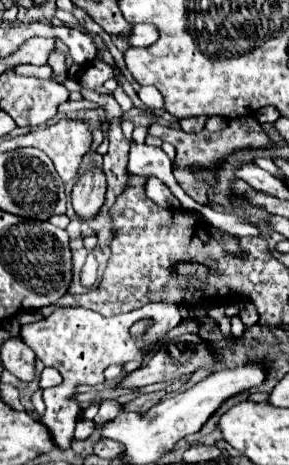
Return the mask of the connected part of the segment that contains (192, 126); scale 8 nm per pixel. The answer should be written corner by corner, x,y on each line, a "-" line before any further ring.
195,116
195,118
185,118
185,120
179,120
179,126
181,126
181,130
185,130
185,132
201,132
203,130
203,126
205,126
205,116

